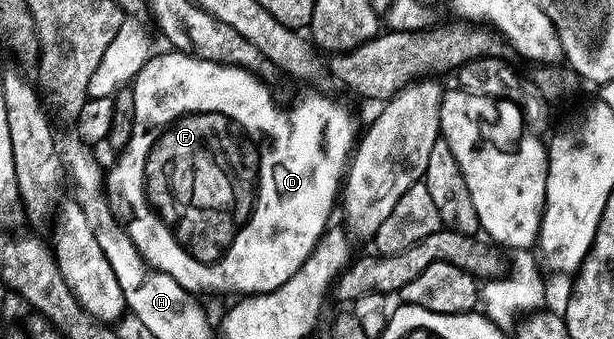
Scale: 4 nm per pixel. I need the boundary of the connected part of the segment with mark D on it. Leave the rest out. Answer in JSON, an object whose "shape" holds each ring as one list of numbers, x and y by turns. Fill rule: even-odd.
{"shape":[[178,51,166,52,147,60,130,86,136,108,133,111,132,134,128,145,115,157,115,166,106,170,107,202,143,260,151,268,165,275,173,275,181,287,190,289,196,295,272,293,299,270,328,228,331,208,334,205,336,208,341,193,339,179,342,175,344,178,345,168,352,156,351,144,357,141,355,117,341,102,323,93,307,93,300,101,293,102,291,109,282,109,267,90,268,82,247,69,220,65,217,61,203,61],[183,109,189,109,195,117,203,117,213,129,211,145,205,151,233,151,239,157,241,153,237,153,237,149,241,151,239,145,243,145,243,153,263,155,263,165,259,165,259,199,253,203,245,227,235,237,227,235,227,239,219,241,219,237,223,237,221,229,207,229,207,221,191,221,191,207,183,201,187,193,175,193,175,189,167,185,163,145,149,145,161,125]]}

